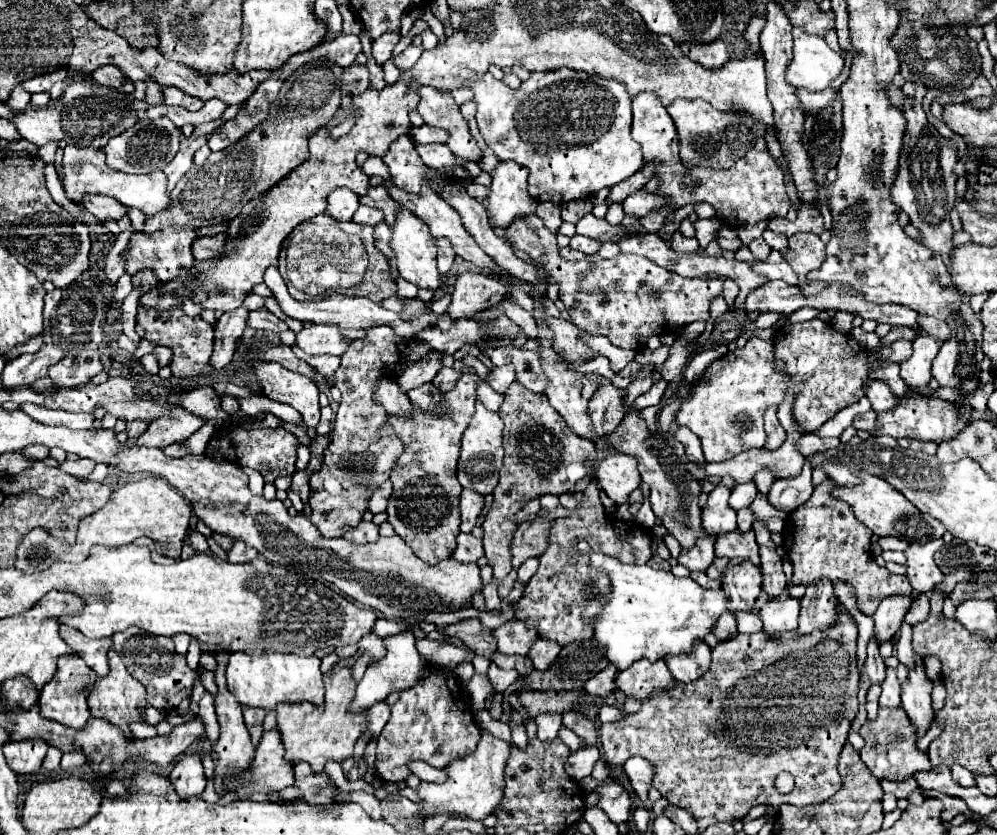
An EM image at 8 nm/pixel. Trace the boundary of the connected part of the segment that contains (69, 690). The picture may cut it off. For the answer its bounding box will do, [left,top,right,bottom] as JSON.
[38,656,98,730]

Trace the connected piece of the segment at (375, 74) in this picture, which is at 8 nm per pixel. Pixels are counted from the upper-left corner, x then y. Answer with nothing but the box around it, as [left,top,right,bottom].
[366,58,386,90]

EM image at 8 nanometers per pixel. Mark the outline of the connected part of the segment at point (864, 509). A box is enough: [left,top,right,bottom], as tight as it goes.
[832,476,946,544]

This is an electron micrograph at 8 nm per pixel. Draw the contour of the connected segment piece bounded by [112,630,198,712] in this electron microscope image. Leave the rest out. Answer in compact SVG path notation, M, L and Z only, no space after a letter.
M136 630L132 632L132 638L128 638L124 632L118 632L112 636L114 640L114 650L122 656L128 672L144 684L146 688L146 700L150 706L158 708L160 712L172 712L180 706L180 702L184 698L190 698L192 688L194 688L194 680L198 678L198 672L188 668L186 658L176 654L174 650L174 642L172 638L166 636L152 636L150 634L150 642L144 640L144 634L140 636Z

